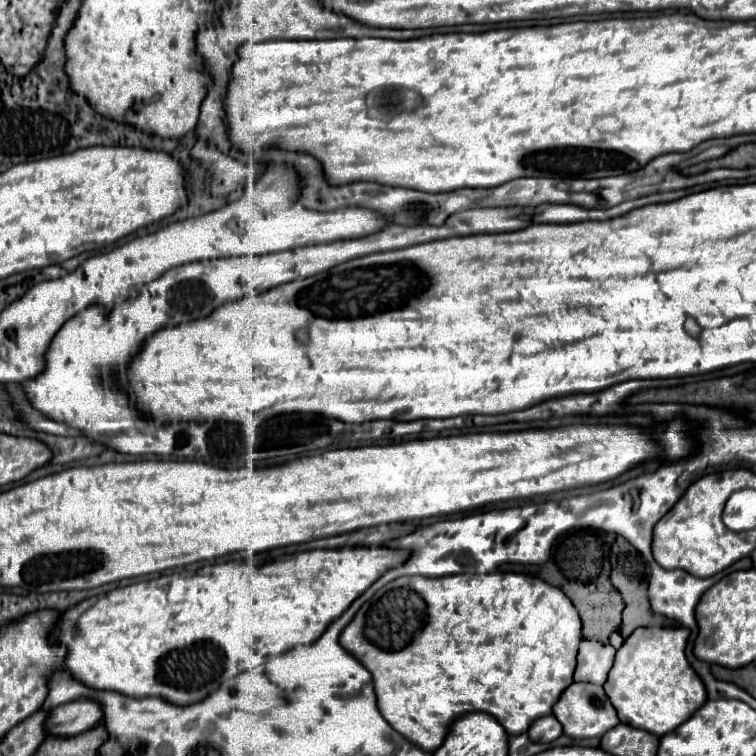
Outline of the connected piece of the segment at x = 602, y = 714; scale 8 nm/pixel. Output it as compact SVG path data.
M574 682L564 690L564 694L560 696L560 702L556 702L556 706L554 706L554 716L562 724L564 734L570 738L576 738L576 740L602 736L612 726L620 724L618 714L612 706L612 702L608 700L604 688L596 686L596 684L586 684L586 682Z

